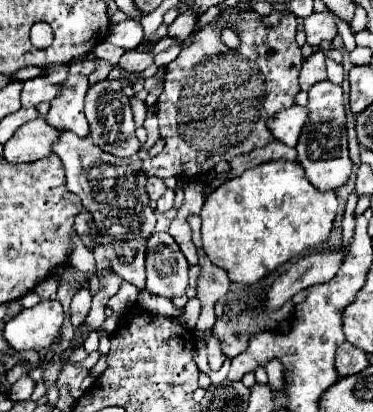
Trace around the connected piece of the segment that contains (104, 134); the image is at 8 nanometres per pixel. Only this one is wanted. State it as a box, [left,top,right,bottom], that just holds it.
[86,80,142,158]

